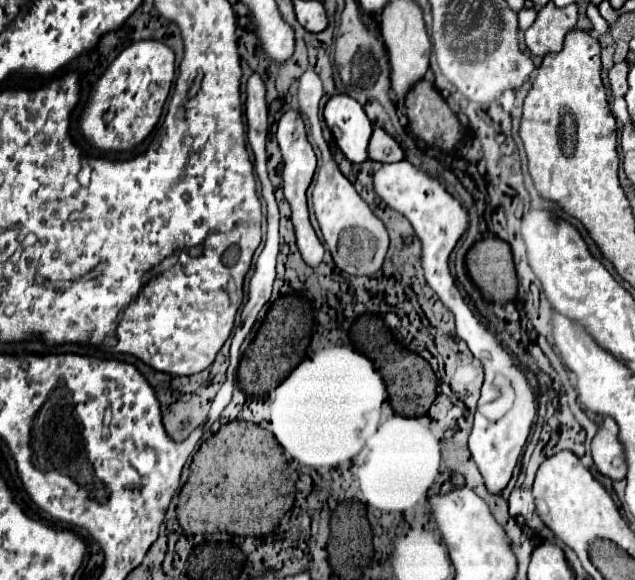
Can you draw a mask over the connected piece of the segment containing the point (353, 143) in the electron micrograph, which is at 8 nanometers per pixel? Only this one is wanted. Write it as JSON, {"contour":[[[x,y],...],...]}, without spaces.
{"contour":[[[335,93],[327,101],[323,117],[345,157],[353,163],[363,163],[367,159],[367,143],[373,131],[363,107],[353,97]]]}

